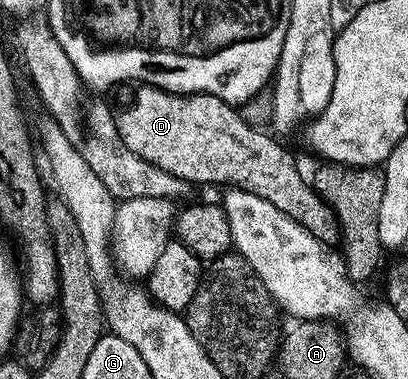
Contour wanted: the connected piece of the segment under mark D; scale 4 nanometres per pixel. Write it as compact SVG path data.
M141 85L134 95L129 109L119 113L117 126L119 135L139 159L155 163L163 171L175 175L181 181L209 185L212 181L227 181L230 186L237 186L247 192L253 192L277 207L295 223L301 224L307 231L324 245L336 246L339 241L337 216L331 206L325 202L313 188L307 177L297 170L293 157L276 141L276 136L268 137L260 133L260 128L246 121L234 106L210 93L169 93L166 89L154 89L151 85Z

